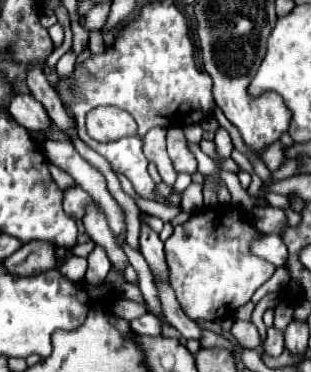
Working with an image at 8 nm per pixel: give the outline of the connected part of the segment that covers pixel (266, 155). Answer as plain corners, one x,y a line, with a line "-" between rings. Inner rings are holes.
274,141
274,143
270,143
270,147
266,147
266,149
262,151
262,161
264,161
266,167
270,167
272,171
274,171
276,167
280,167
282,161
286,159
282,149
284,149
284,145
282,145
280,141

